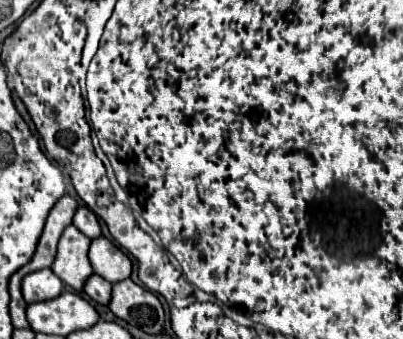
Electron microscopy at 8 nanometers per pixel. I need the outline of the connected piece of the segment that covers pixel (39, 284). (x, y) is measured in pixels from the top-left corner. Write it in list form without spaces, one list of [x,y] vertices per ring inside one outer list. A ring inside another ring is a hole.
[[[41,269],[25,275],[21,281],[21,293],[27,303],[35,303],[39,299],[53,299],[63,291],[61,279],[51,269]]]

